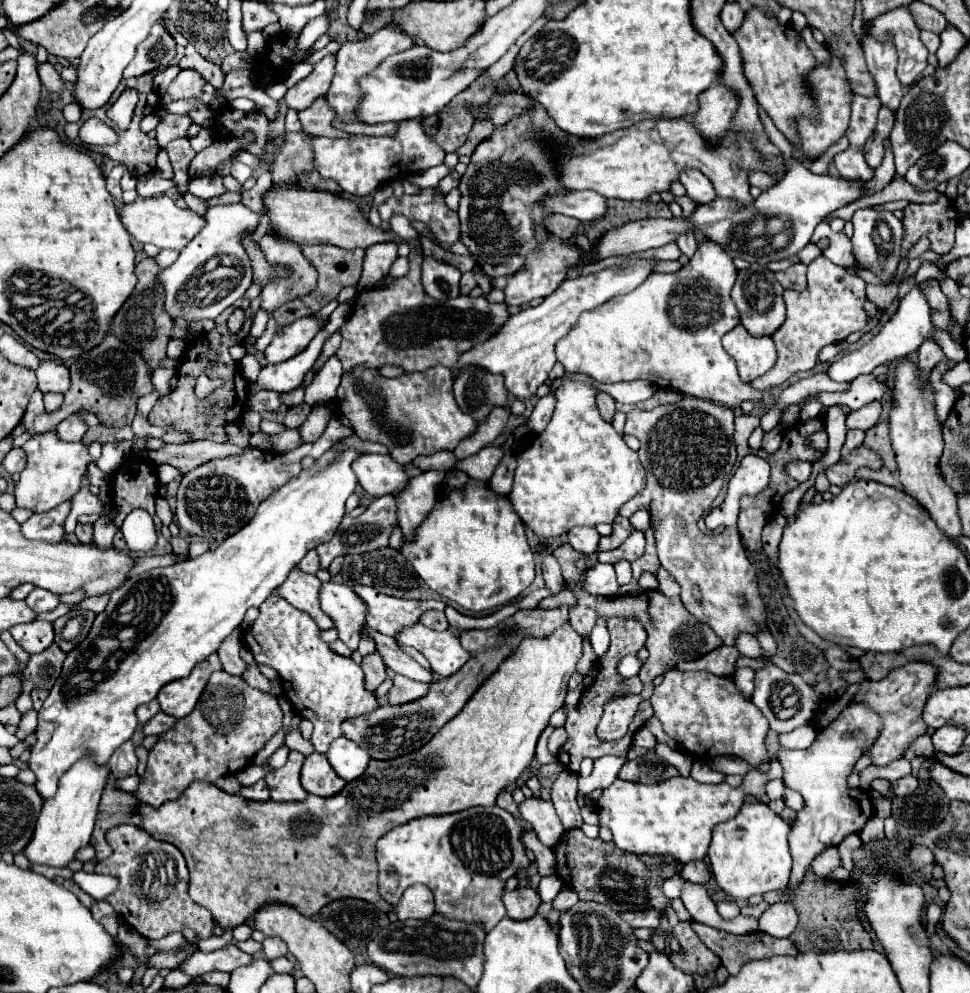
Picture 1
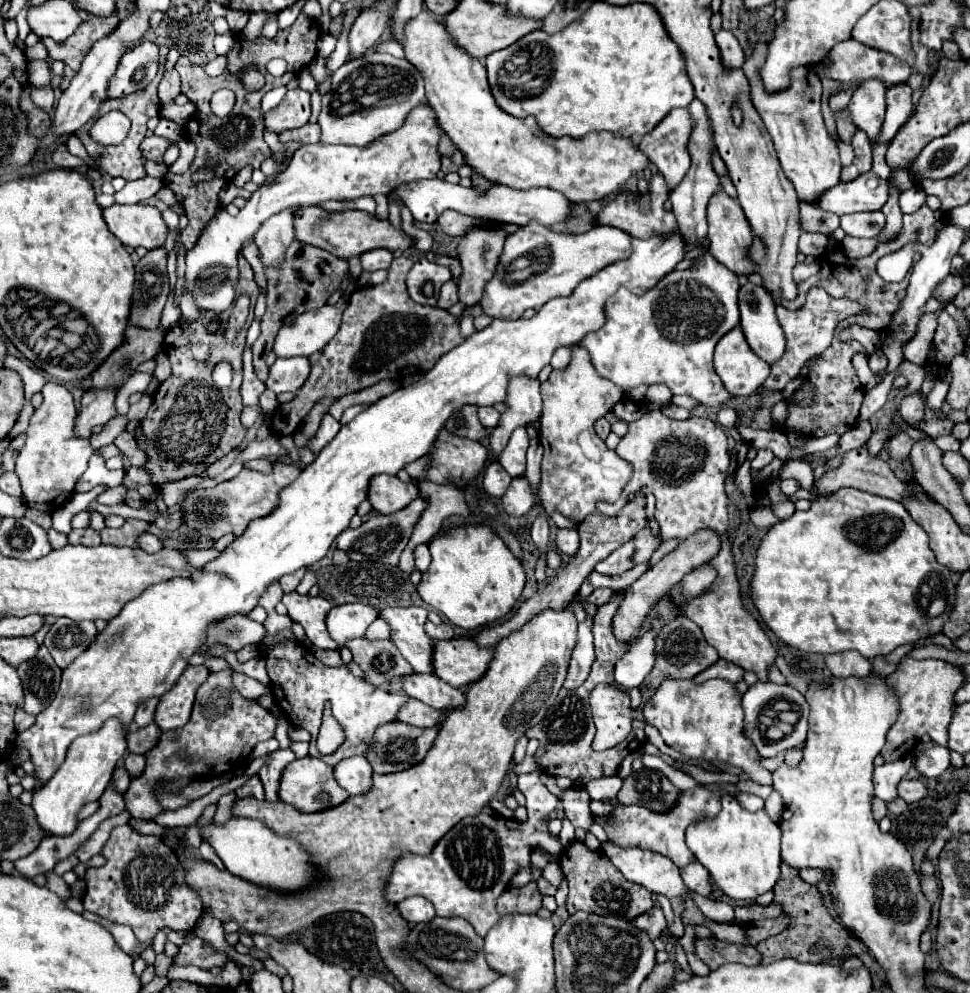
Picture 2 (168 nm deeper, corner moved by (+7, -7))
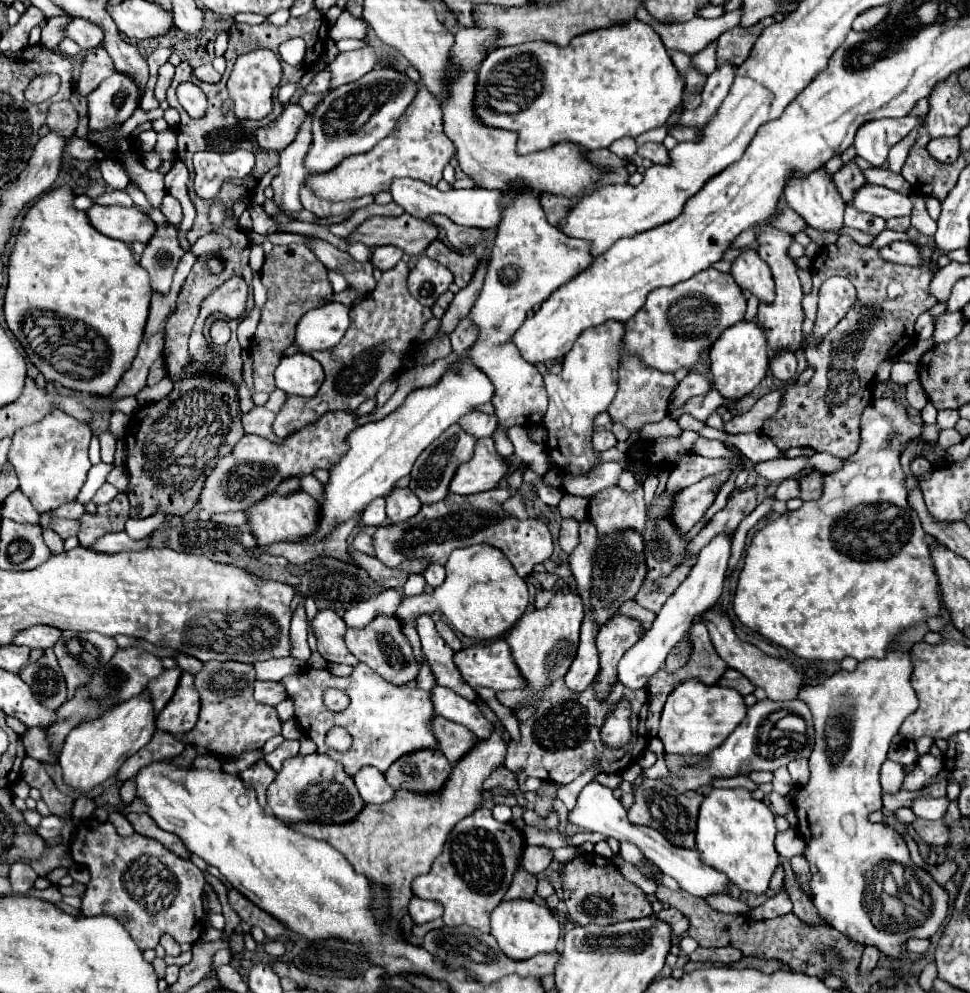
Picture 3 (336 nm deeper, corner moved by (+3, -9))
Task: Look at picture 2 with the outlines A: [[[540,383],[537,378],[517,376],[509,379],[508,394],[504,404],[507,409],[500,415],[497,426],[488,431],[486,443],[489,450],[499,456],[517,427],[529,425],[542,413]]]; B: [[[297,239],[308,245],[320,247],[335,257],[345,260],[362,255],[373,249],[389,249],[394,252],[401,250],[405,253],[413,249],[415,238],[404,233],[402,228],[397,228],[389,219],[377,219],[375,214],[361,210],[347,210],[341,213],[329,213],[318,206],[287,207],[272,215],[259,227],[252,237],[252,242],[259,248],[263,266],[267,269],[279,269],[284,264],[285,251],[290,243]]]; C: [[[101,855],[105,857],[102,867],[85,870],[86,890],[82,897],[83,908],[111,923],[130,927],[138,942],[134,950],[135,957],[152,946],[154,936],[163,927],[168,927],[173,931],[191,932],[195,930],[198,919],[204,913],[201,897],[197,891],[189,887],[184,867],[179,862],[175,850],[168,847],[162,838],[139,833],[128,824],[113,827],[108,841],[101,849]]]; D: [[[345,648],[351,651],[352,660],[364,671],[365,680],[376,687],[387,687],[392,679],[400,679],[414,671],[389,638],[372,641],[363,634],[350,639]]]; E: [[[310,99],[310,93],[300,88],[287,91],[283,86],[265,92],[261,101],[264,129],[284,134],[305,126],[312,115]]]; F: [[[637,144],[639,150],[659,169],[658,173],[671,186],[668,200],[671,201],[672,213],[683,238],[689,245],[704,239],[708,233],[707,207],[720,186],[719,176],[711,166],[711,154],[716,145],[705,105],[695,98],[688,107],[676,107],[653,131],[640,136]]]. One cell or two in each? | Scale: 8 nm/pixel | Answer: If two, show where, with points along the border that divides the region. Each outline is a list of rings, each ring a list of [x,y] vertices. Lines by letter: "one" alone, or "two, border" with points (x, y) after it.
A: one
B: two, border (299, 209), (293, 218), (294, 236), (296, 238)
C: one
D: one
E: two, border (287, 91), (278, 104), (264, 114)
F: two, border (688, 107), (687, 110), (693, 121), (687, 143), (689, 167), (672, 190)

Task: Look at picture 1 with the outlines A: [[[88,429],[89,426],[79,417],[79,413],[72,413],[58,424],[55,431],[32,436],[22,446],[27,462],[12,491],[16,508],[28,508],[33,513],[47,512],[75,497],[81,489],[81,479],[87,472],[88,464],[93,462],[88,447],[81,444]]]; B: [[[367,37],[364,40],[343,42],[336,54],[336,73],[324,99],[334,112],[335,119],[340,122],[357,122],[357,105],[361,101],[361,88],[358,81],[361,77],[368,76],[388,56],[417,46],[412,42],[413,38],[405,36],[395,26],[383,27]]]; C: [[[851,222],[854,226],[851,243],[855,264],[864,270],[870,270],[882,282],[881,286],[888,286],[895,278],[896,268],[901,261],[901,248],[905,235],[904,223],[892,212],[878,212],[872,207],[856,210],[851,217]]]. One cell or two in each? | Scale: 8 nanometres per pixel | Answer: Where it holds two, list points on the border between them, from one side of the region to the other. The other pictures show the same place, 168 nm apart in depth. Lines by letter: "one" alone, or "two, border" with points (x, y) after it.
A: two, border (55, 430), (55, 434), (64, 442), (80, 442)
B: one
C: one

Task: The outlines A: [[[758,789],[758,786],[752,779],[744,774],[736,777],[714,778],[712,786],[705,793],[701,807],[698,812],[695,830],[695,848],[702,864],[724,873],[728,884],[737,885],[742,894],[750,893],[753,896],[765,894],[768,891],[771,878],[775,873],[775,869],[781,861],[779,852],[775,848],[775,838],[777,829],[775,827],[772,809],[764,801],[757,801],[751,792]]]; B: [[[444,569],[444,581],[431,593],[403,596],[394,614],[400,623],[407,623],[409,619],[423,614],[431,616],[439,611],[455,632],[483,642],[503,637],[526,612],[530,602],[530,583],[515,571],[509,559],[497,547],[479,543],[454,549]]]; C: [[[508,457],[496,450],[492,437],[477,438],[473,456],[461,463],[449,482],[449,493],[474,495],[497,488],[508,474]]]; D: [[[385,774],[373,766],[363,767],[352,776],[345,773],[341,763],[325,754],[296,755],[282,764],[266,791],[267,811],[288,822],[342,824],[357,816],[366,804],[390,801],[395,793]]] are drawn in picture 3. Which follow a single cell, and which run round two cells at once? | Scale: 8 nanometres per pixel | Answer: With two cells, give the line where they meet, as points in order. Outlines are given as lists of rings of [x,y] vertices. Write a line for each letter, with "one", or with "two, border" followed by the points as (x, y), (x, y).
A: two, border (711, 788), (744, 787), (750, 792)
B: one
C: one
D: two, border (352, 776), (356, 791), (365, 804)

